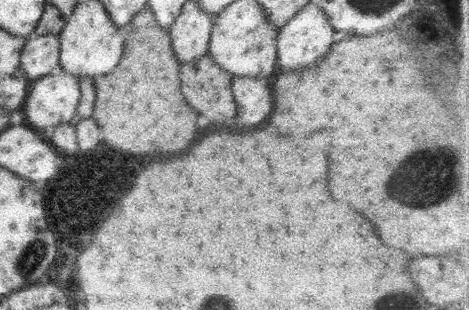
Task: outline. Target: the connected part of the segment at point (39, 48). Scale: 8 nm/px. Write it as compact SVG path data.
M31 35L23 46L20 67L34 81L59 69L59 54L59 35Z

